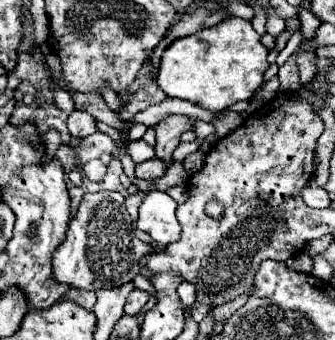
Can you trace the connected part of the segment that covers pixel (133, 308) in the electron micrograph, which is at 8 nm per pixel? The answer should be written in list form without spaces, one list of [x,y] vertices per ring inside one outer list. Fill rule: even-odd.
[[[133,290],[133,294],[129,294],[127,304],[125,304],[125,314],[129,316],[137,316],[141,312],[141,308],[147,304],[149,296],[143,290]]]

